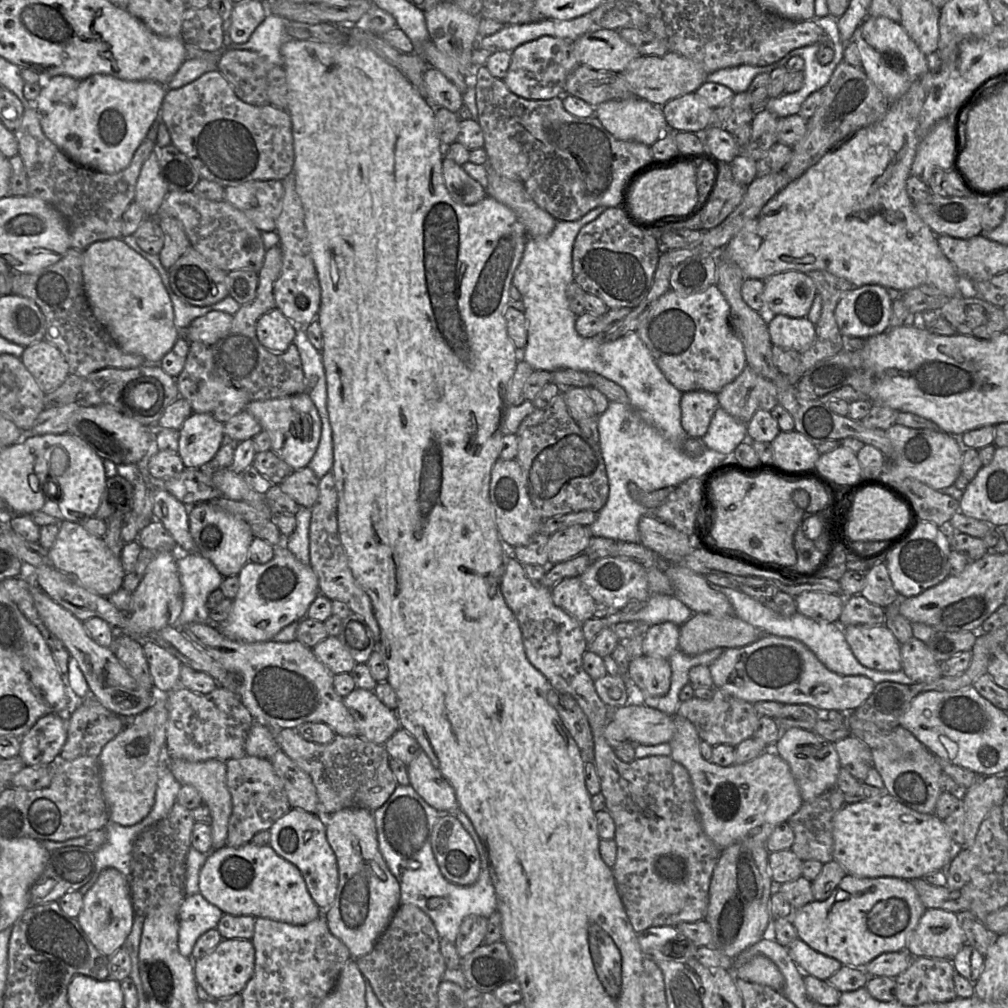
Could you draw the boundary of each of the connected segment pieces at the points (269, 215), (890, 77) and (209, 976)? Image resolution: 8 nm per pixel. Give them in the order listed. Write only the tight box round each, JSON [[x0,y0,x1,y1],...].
[[224,180,284,232],[851,16,932,102],[193,939,255,1000]]

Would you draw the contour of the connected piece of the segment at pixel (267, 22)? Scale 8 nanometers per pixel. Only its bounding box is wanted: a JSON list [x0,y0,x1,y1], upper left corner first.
[231,13,289,66]

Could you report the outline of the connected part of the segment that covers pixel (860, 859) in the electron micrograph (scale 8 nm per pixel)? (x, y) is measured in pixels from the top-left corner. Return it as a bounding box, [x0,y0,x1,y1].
[833,793,957,879]

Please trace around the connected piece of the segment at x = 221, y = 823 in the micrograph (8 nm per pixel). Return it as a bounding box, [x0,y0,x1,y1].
[166,758,233,850]

